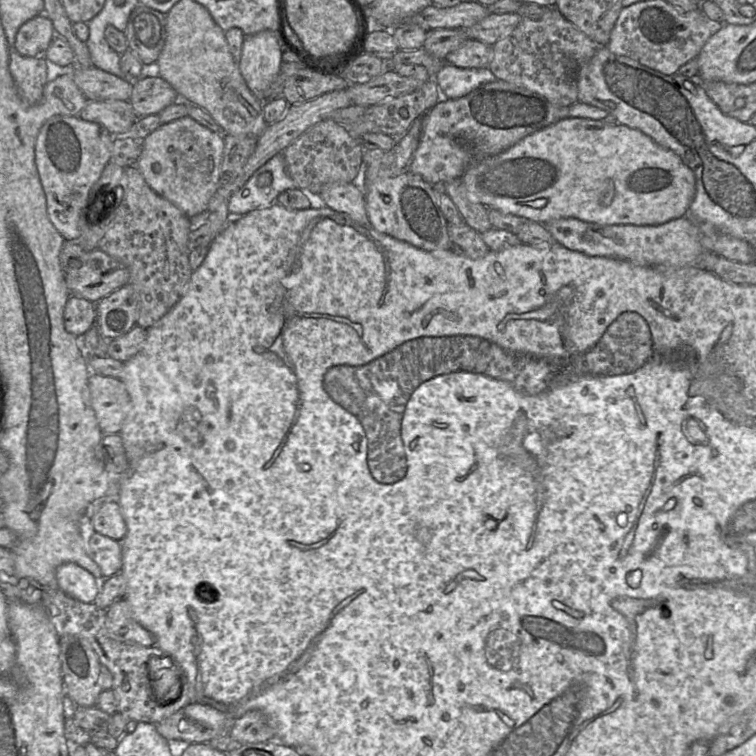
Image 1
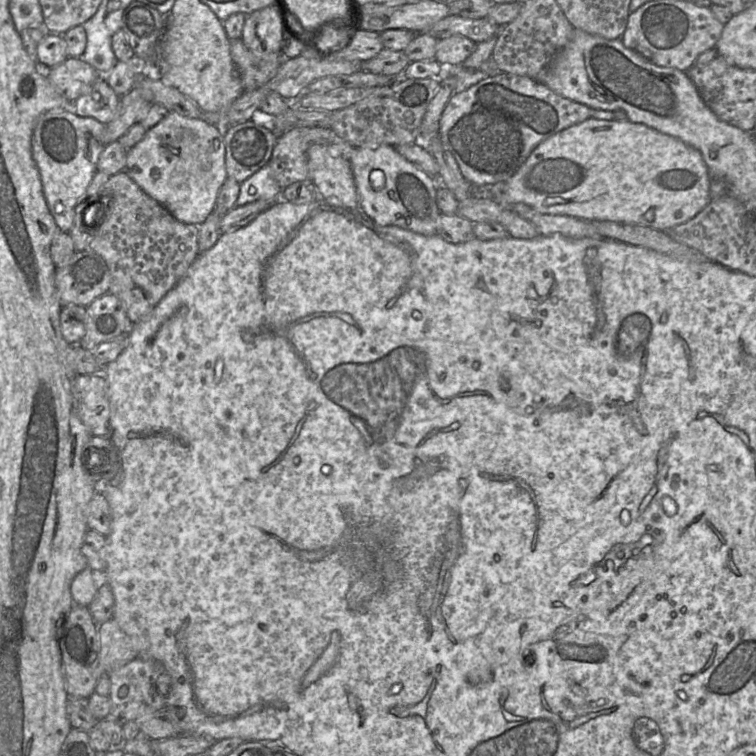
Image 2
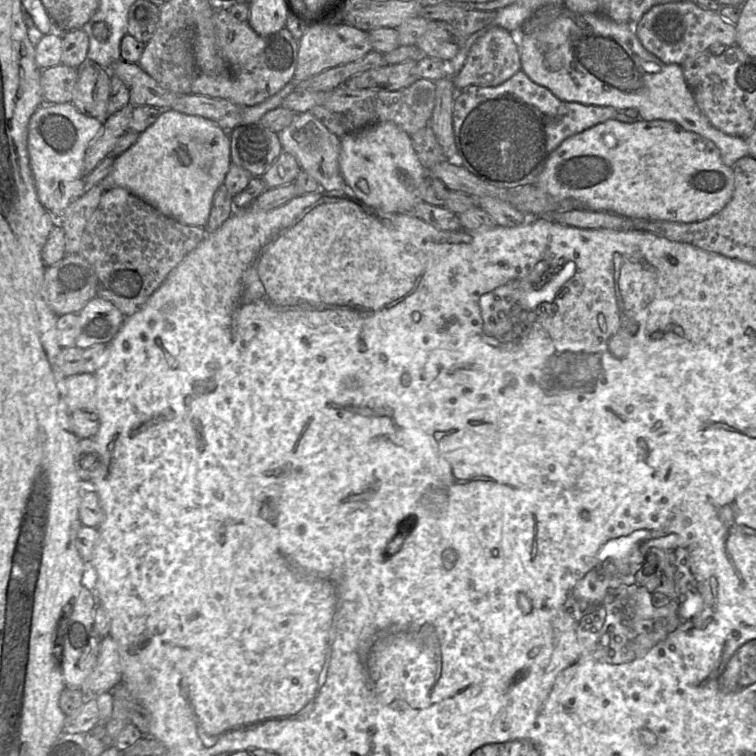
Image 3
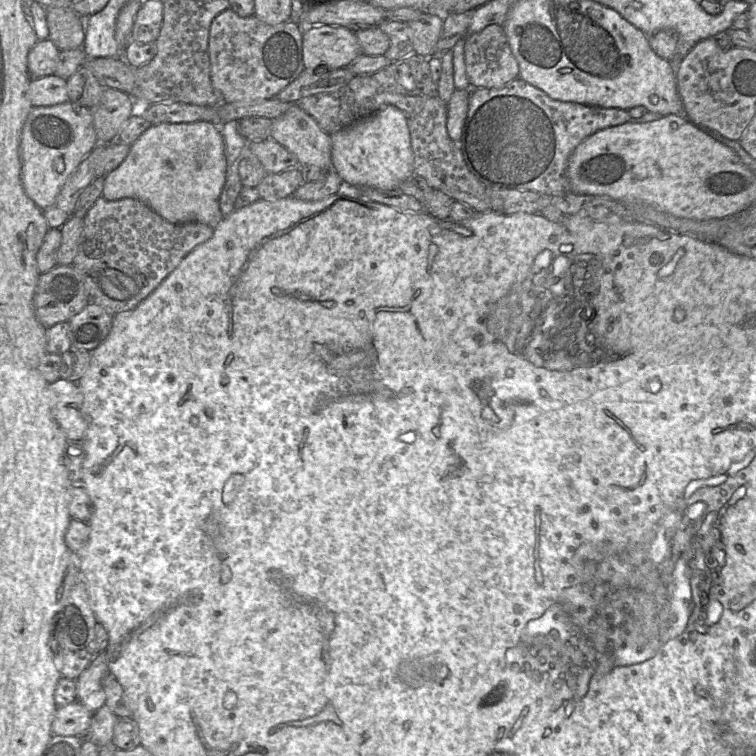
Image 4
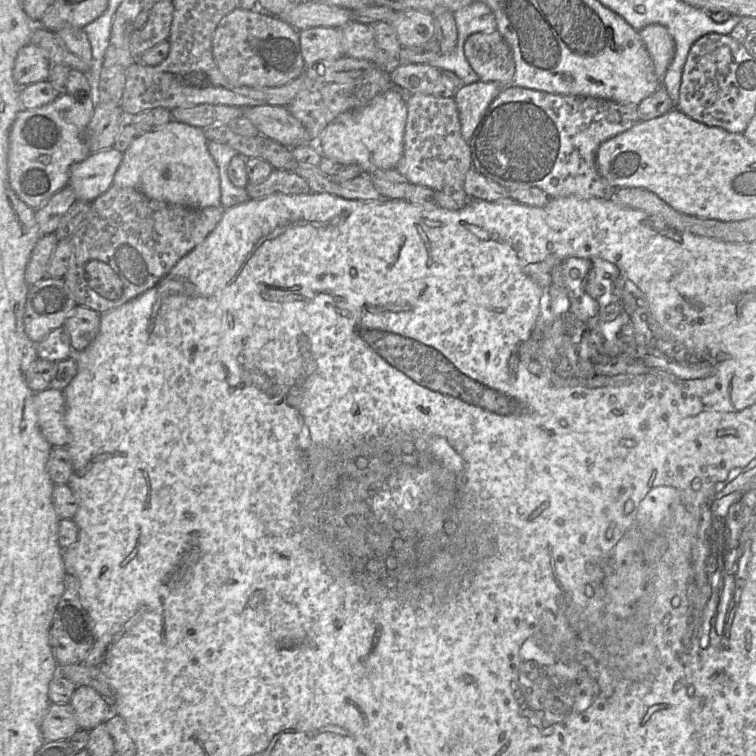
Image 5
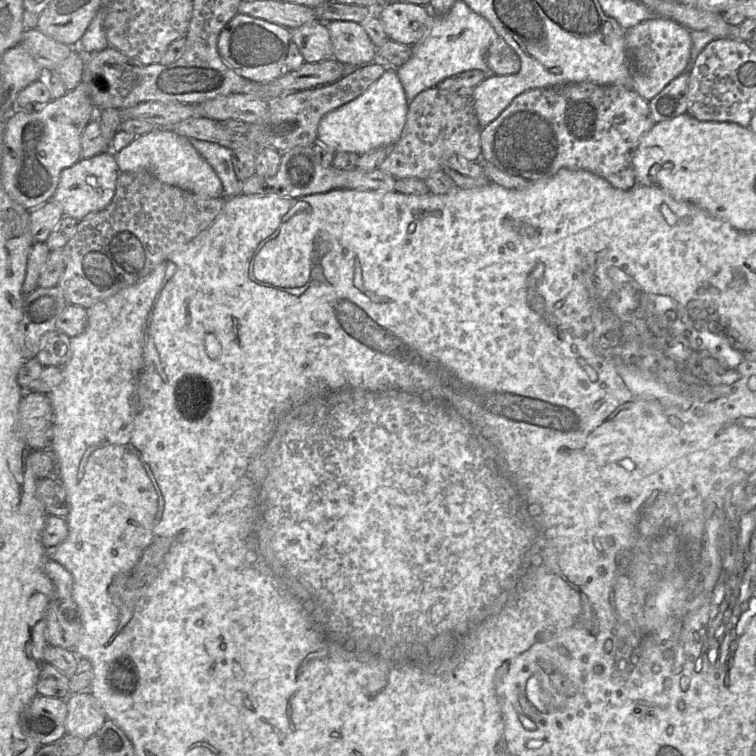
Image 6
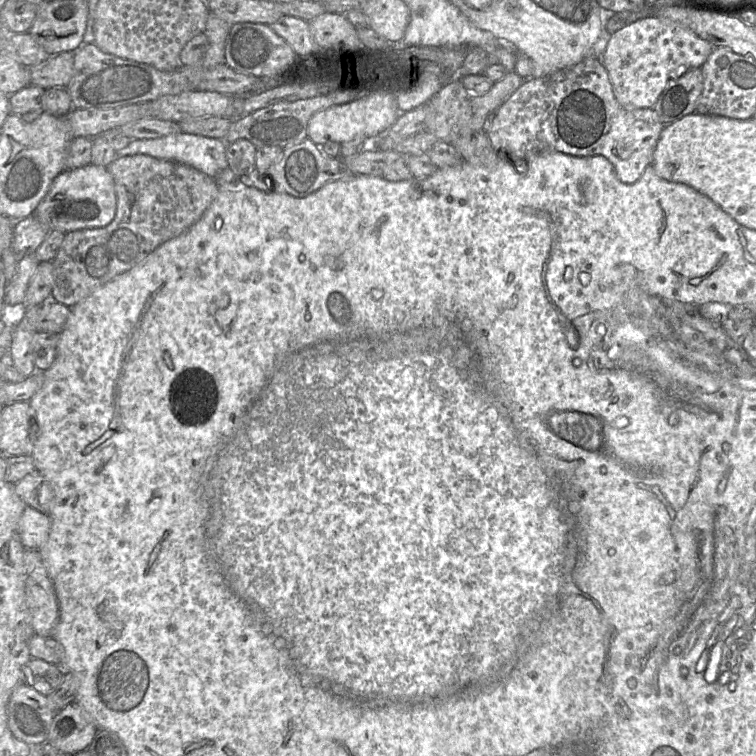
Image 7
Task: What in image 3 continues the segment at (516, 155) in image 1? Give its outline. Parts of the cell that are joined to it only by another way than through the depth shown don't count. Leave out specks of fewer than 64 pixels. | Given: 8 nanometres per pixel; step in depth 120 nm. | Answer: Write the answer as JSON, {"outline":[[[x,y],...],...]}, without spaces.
{"outline":[[[609,119],[605,122],[599,123],[597,125],[594,125],[578,134],[575,134],[573,136],[568,137],[565,139],[547,158],[544,168],[542,172],[540,173],[537,181],[535,184],[530,184],[530,185],[536,185],[538,188],[549,194],[550,196],[557,198],[557,199],[575,199],[579,201],[582,206],[590,209],[590,210],[596,210],[596,211],[605,211],[605,212],[610,212],[614,214],[618,214],[621,216],[626,216],[630,219],[635,219],[635,218],[640,218],[640,219],[649,219],[649,220],[659,220],[659,221],[671,221],[671,222],[683,222],[683,223],[691,223],[691,222],[697,222],[701,221],[704,219],[709,218],[710,216],[716,214],[720,210],[722,210],[725,205],[729,202],[729,200],[732,197],[733,190],[734,190],[734,174],[733,174],[733,168],[726,166],[721,159],[720,152],[718,148],[714,145],[714,143],[702,136],[700,136],[697,133],[690,132],[687,130],[684,130],[681,126],[676,124],[675,122],[672,121],[667,121],[667,120],[652,120],[652,121],[645,121],[645,120],[640,120],[632,123],[622,123],[620,121],[617,121],[615,119]]]}

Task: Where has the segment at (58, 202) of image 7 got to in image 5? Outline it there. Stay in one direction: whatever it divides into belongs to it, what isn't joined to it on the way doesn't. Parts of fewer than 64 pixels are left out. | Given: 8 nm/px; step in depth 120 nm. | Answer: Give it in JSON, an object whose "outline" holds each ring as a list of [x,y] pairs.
{"outline":[[[114,147],[90,153],[70,169],[69,186],[77,200],[93,202],[112,185],[123,154]]]}

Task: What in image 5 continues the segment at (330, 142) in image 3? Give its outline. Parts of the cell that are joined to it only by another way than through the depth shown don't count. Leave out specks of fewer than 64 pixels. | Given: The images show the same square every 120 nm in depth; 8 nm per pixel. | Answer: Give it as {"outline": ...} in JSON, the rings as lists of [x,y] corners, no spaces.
{"outline":[[[254,106],[242,109],[242,116],[249,119],[265,137],[290,148],[314,144],[306,128],[287,107]]]}

